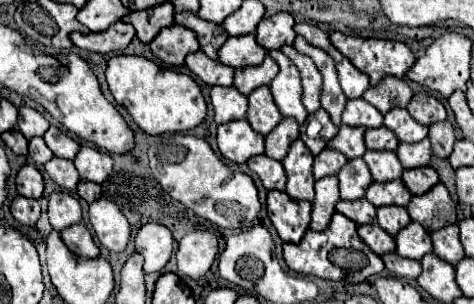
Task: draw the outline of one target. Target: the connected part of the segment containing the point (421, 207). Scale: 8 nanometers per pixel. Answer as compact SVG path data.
M436 184L426 194L414 196L406 208L410 218L420 222L428 232L456 222L456 204L444 184Z

